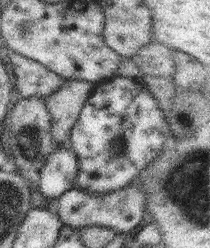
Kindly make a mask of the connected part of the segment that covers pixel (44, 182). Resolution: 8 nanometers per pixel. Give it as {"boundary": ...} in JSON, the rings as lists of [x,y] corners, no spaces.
{"boundary":[[[56,145],[52,155],[40,169],[40,181],[37,183],[42,196],[57,199],[73,188],[73,180],[77,177],[79,164],[75,151],[65,145]]]}

